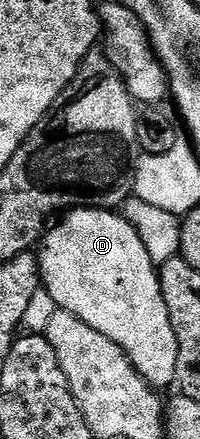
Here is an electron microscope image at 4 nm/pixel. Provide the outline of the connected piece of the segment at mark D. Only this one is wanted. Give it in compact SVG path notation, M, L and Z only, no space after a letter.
M79 207L65 212L45 232L38 256L43 288L50 291L57 309L64 309L70 315L82 319L82 323L94 327L94 331L106 335L106 339L122 347L132 366L148 380L153 389L164 391L167 385L177 384L176 368L180 344L170 323L166 299L162 299L158 267L150 259L142 239L138 239L138 231L134 231L134 227L126 223L123 215L107 209Z

